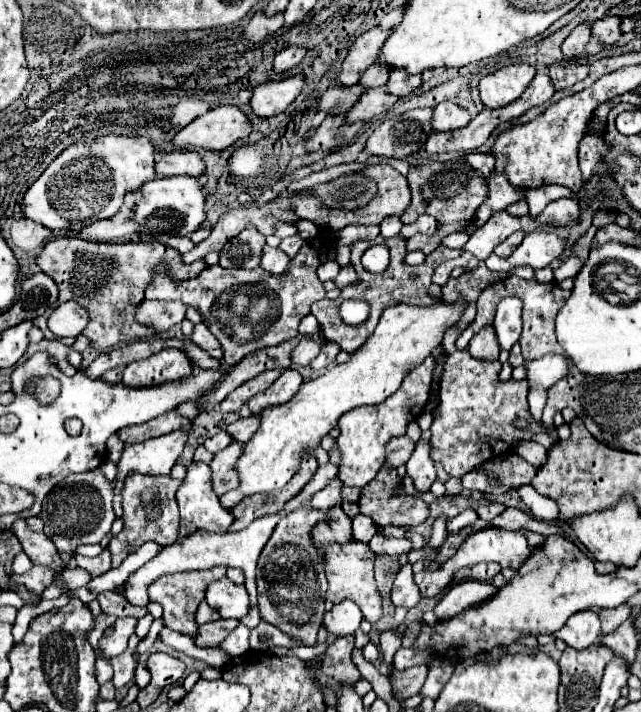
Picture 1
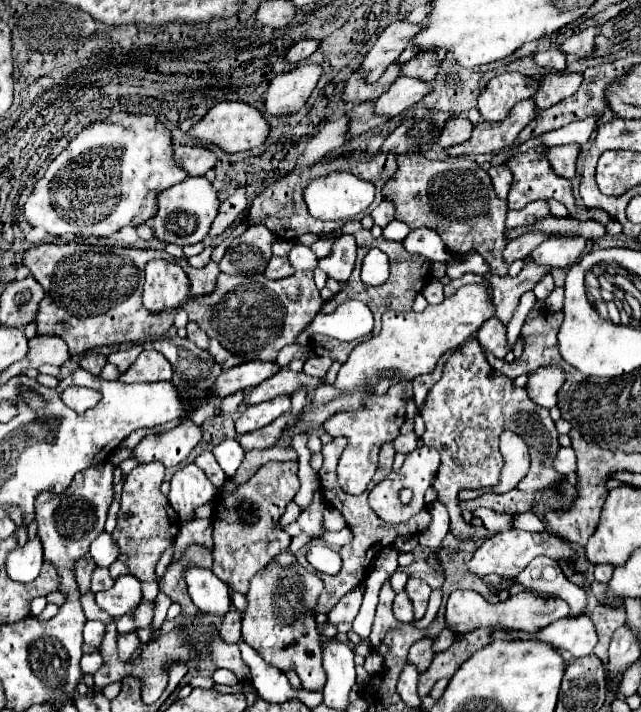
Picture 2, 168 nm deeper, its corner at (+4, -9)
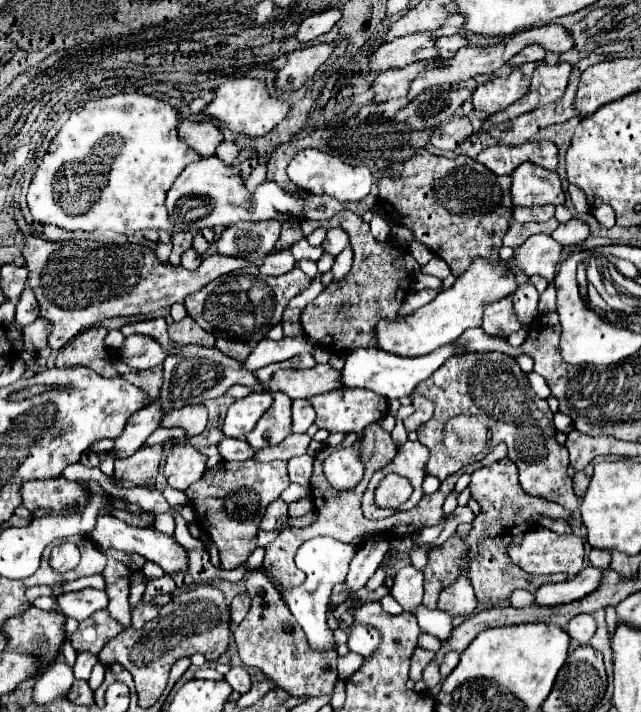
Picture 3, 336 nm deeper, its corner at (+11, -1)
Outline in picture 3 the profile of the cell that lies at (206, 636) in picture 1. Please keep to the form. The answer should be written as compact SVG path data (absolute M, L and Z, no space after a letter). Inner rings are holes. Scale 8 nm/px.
M240 593L240 595L236 595L236 597L232 599L230 611L232 611L232 623L234 623L234 625L238 625L238 623L246 617L250 603L252 603L252 601L250 601L250 595L248 595L248 593Z

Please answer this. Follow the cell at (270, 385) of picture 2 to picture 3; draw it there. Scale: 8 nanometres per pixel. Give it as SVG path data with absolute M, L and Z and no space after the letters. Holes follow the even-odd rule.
M316 365L312 369L284 369L284 371L278 371L272 381L270 381L270 391L282 391L286 393L290 399L304 399L306 395L312 397L312 395L318 395L318 393L328 393L328 391L334 391L334 389L344 389L340 387L340 371L332 369L330 365Z

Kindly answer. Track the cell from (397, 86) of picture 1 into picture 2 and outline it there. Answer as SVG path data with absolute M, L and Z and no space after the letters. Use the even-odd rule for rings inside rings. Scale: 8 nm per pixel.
M437 53L417 55L417 57L413 57L401 65L401 75L417 77L417 79L423 79L425 83L429 83L437 75L437 59L439 59Z

